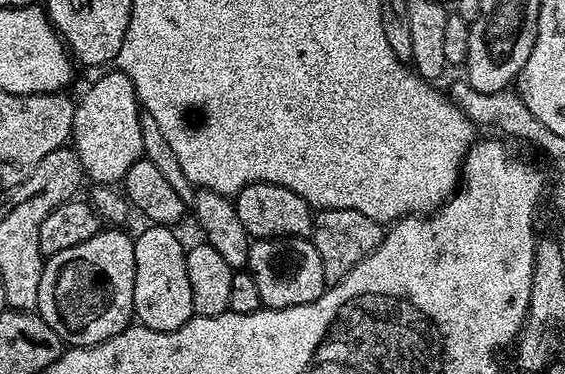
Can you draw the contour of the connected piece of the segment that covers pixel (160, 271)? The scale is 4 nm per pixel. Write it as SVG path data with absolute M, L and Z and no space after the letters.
M156 224L146 228L150 229L134 237L134 317L137 324L146 325L152 331L176 331L195 316L192 283L188 283L186 249L173 228Z

